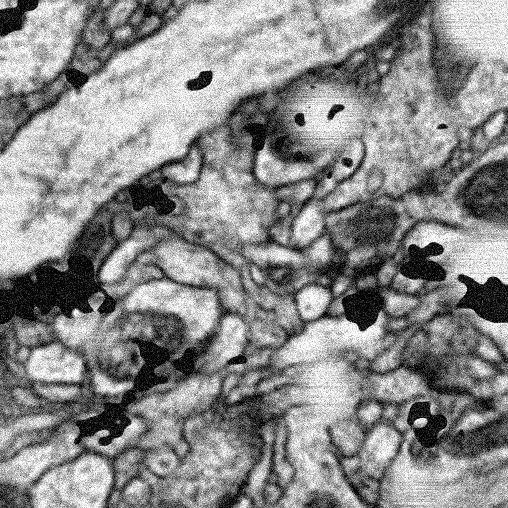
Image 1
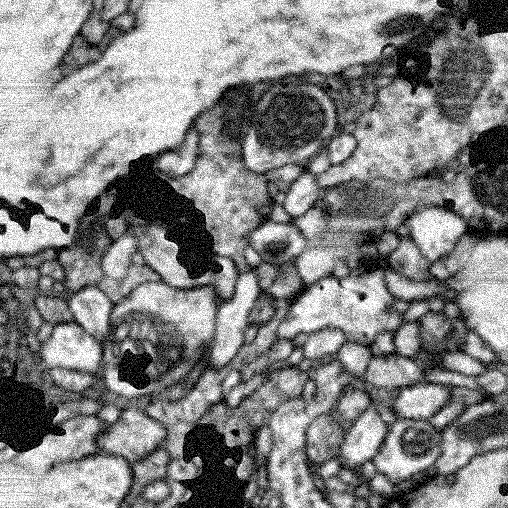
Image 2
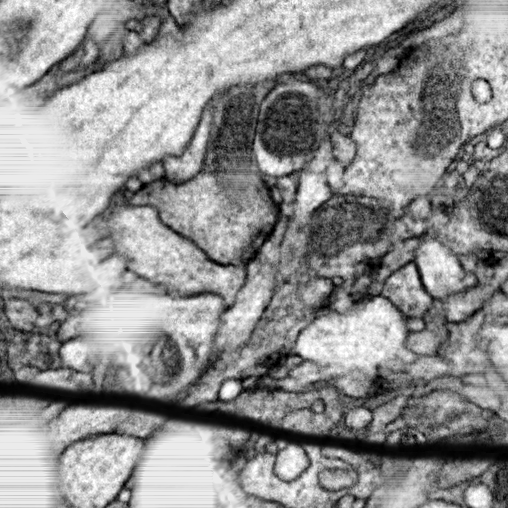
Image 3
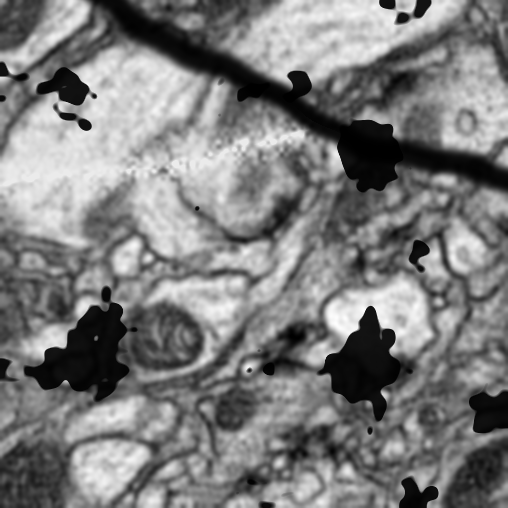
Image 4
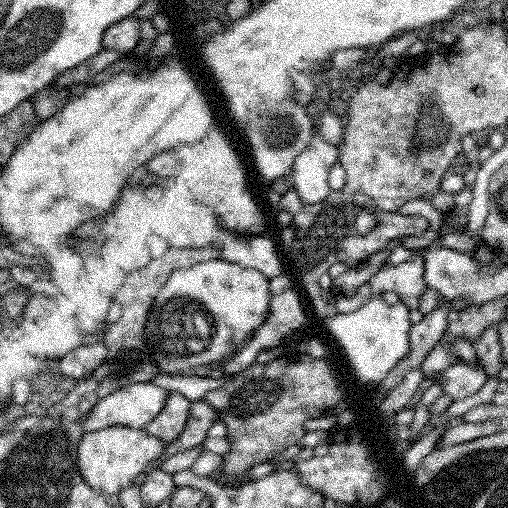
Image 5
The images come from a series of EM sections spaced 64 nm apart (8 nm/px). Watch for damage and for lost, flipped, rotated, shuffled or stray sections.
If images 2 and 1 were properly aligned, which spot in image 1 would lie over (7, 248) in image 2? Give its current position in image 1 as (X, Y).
(2, 265)

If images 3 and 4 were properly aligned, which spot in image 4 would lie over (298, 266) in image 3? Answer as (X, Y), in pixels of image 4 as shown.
(325, 232)

